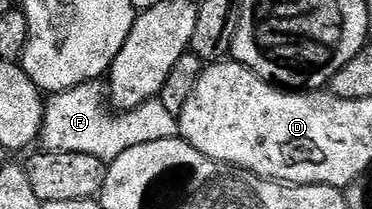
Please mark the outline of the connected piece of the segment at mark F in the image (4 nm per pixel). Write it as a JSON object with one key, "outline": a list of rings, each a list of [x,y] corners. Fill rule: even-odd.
{"outline":[[[93,81],[72,87],[69,91],[57,91],[45,102],[44,128],[40,131],[39,146],[45,151],[62,153],[90,153],[105,161],[118,158],[134,145],[150,145],[150,141],[166,141],[179,136],[177,116],[160,103],[159,98],[138,105],[132,111],[111,113],[110,100],[103,82]]]}

